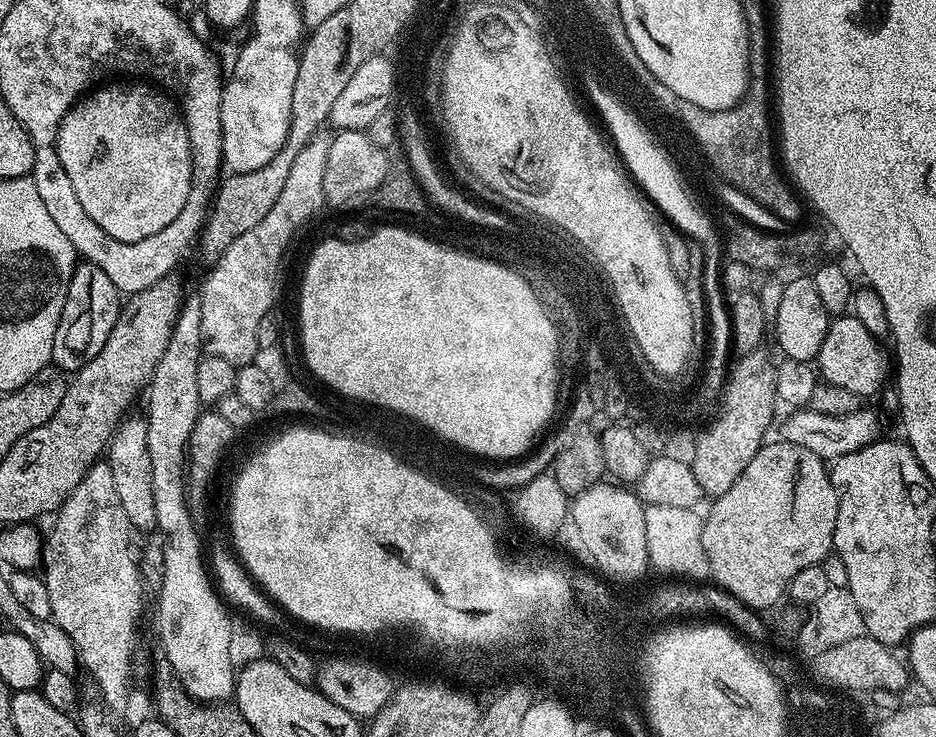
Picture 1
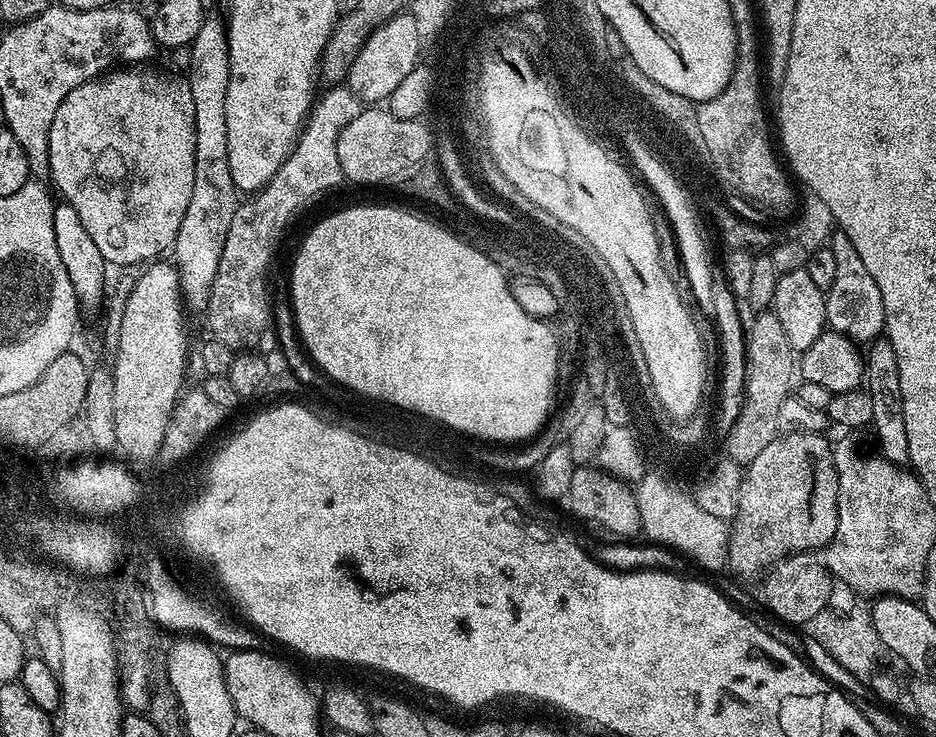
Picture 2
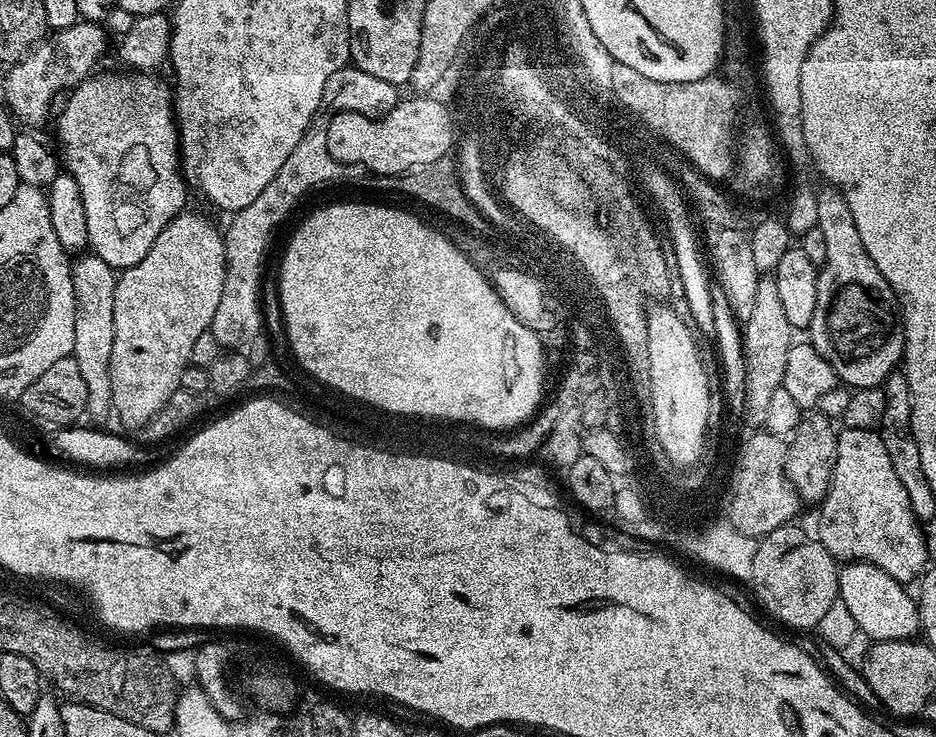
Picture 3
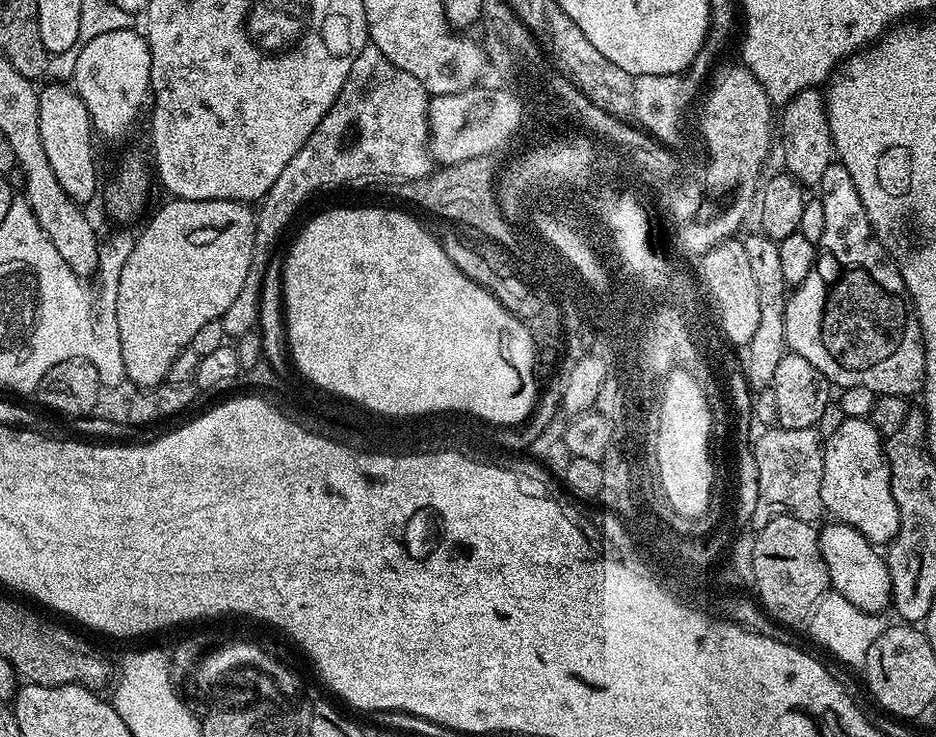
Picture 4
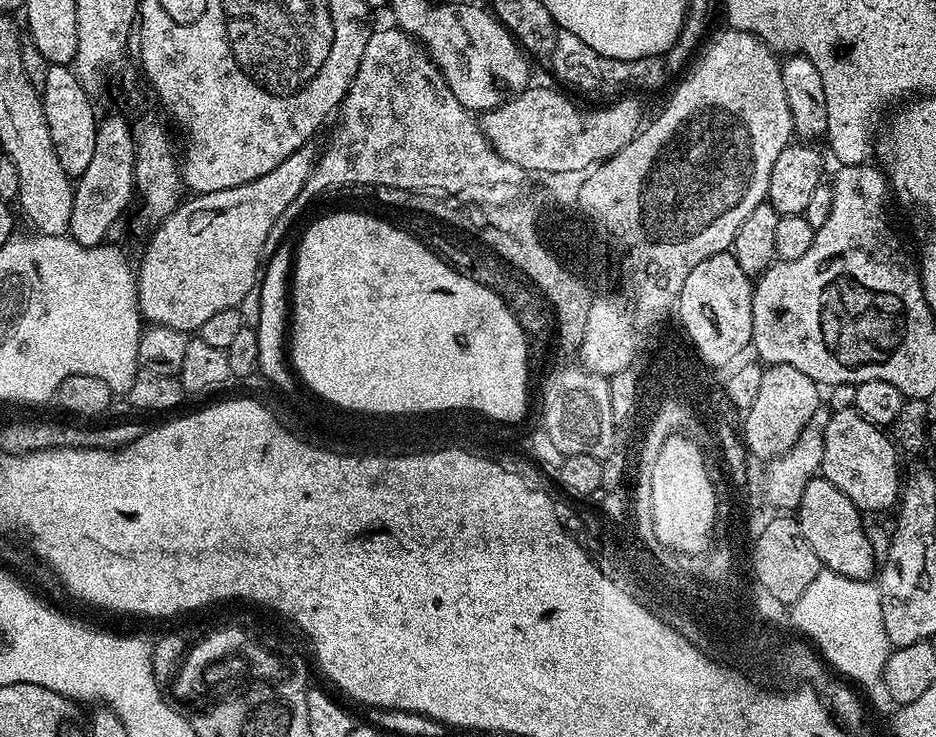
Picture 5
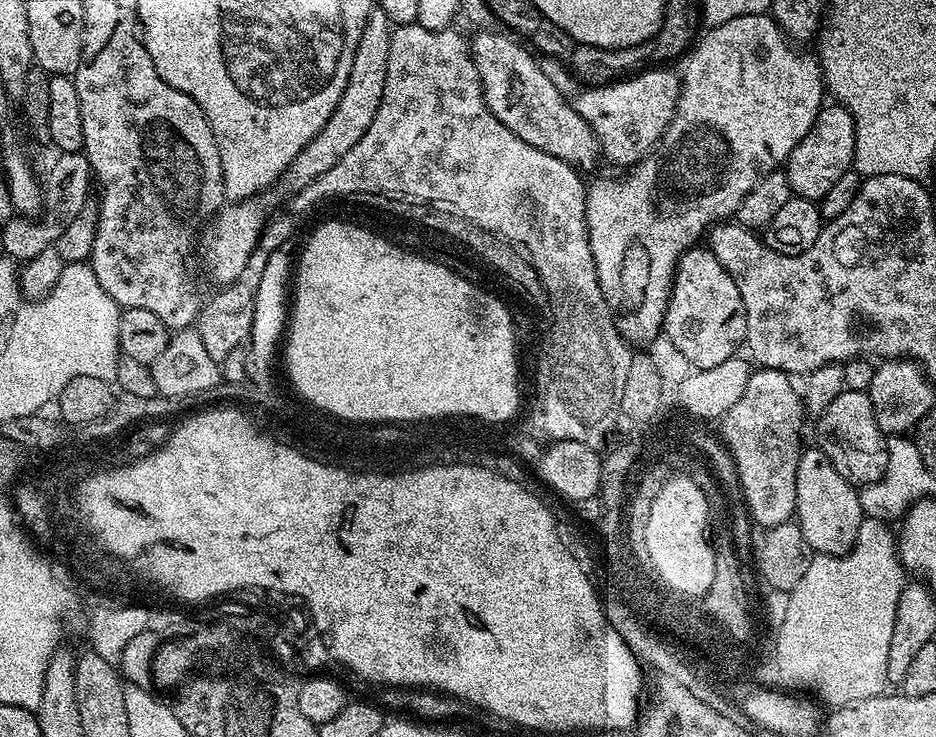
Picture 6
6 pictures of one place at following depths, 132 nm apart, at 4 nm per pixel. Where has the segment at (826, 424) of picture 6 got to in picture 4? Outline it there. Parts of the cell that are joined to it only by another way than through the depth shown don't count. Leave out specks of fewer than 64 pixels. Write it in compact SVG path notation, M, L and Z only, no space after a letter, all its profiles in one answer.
M845 418L823 441L824 465L822 466L822 506L833 521L852 526L873 544L887 546L898 534L898 506L894 502L894 494L890 486L890 466L884 453L884 440L874 430L871 419L849 420Z

